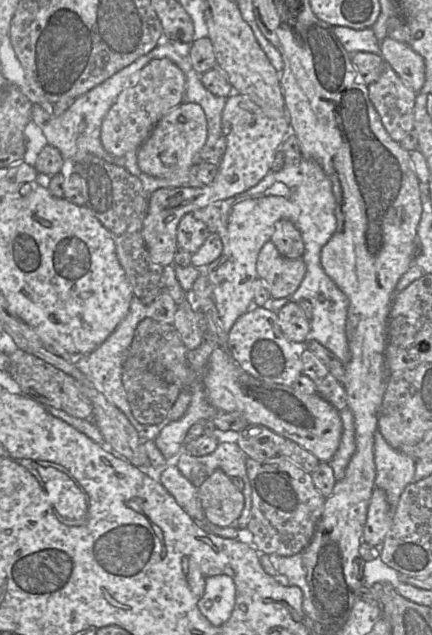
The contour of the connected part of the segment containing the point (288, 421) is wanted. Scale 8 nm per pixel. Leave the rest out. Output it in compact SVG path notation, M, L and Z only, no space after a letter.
M215 348L203 373L208 402L221 412L242 415L250 425L263 425L311 452L320 462L329 463L342 436L339 411L319 393L305 395L286 386L253 377L244 371L228 350Z

